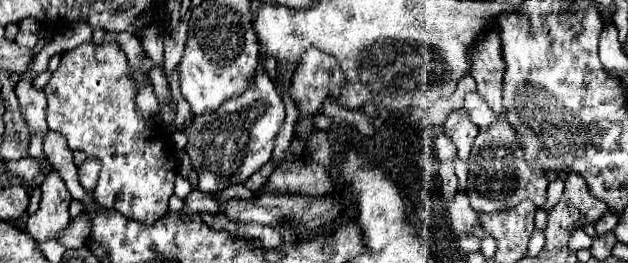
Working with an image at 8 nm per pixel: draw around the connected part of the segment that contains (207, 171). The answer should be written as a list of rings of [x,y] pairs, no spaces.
[[[259,66],[253,86],[237,98],[231,98],[221,104],[219,110],[205,116],[193,116],[193,122],[183,130],[187,136],[185,150],[191,156],[191,162],[199,164],[199,188],[205,192],[215,192],[233,184],[243,184],[253,172],[267,164],[275,150],[275,138],[283,128],[285,104],[275,90],[267,72]]]

